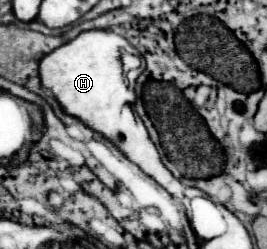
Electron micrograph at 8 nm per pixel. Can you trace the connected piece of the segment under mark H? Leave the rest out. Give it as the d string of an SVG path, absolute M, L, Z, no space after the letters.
M84 30L74 40L58 46L50 54L46 54L40 62L40 80L42 86L52 90L56 100L62 104L66 114L80 118L84 124L88 124L92 130L104 134L108 140L118 144L118 114L122 110L124 102L124 70L122 70L122 36L118 36L112 30Z

